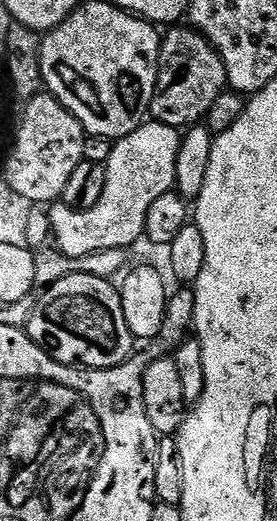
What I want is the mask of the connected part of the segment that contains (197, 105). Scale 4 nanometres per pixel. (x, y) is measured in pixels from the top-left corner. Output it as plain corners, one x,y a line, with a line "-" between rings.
194,29
171,31
165,35
165,51
175,59
183,59
161,75
162,86
158,88
151,103
150,118
156,123
186,129
202,124
206,115
210,116
218,101
229,87
229,68
223,56
205,36

